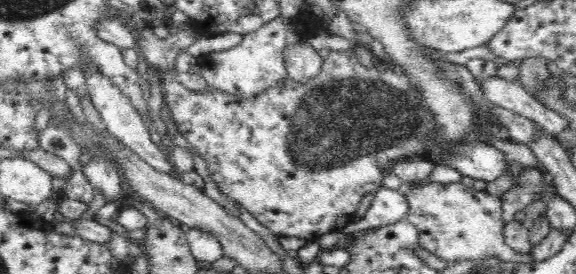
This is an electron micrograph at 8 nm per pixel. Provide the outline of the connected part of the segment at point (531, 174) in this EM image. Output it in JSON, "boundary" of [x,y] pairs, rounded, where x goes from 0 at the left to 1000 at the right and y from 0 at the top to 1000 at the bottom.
{"boundary":[[[908,609],[896,642],[896,664],[878,704],[872,708],[875,737],[875,799],[885,810],[899,766],[908,766],[944,715],[962,726],[965,682],[953,657],[944,620],[931,609]]]}

